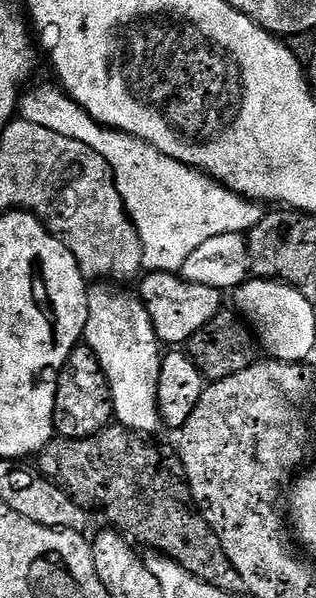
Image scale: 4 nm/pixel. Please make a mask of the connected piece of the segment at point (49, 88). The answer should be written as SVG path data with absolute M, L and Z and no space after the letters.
M57 82L36 83L23 90L18 100L17 114L23 119L32 121L32 125L44 125L44 129L52 129L52 133L72 137L72 141L80 141L96 153L100 153L100 157L104 157L106 164L114 170L114 184L118 186L118 192L126 206L126 213L134 222L134 228L138 230L142 242L142 265L147 272L181 272L184 261L188 261L188 257L192 257L192 253L196 253L196 249L200 249L204 241L210 240L211 237L220 237L224 233L237 235L249 233L262 220L264 207L261 202L251 201L245 195L239 195L226 184L211 179L206 172L171 159L169 155L160 153L142 139L102 126L71 95L67 95Z

